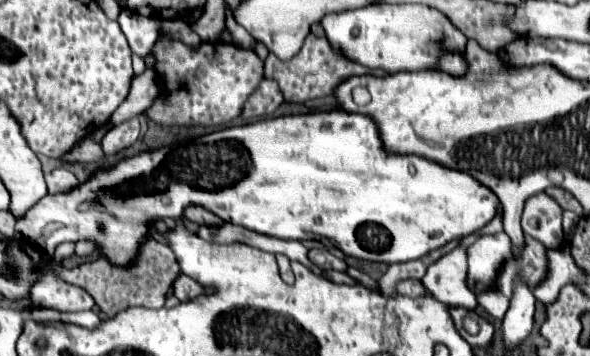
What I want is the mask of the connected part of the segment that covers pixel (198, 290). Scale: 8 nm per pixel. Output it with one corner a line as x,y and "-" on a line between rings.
181,274
175,282
173,282
173,292
175,296
181,300
181,302
187,302
187,300
193,300
197,296
203,294
203,286
197,284
193,278

